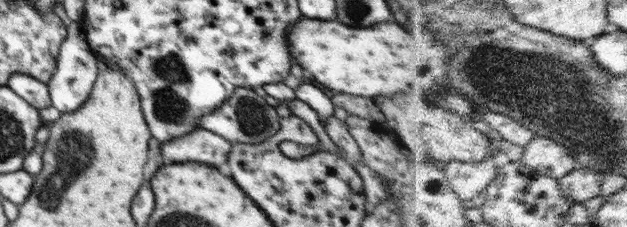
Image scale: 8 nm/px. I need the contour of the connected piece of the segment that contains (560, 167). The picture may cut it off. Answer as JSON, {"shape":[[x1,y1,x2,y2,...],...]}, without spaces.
{"shape":[[543,136,535,137,525,147,521,160,533,170,559,179,578,168,575,156,571,154,571,150,565,144,559,144,559,142]]}

